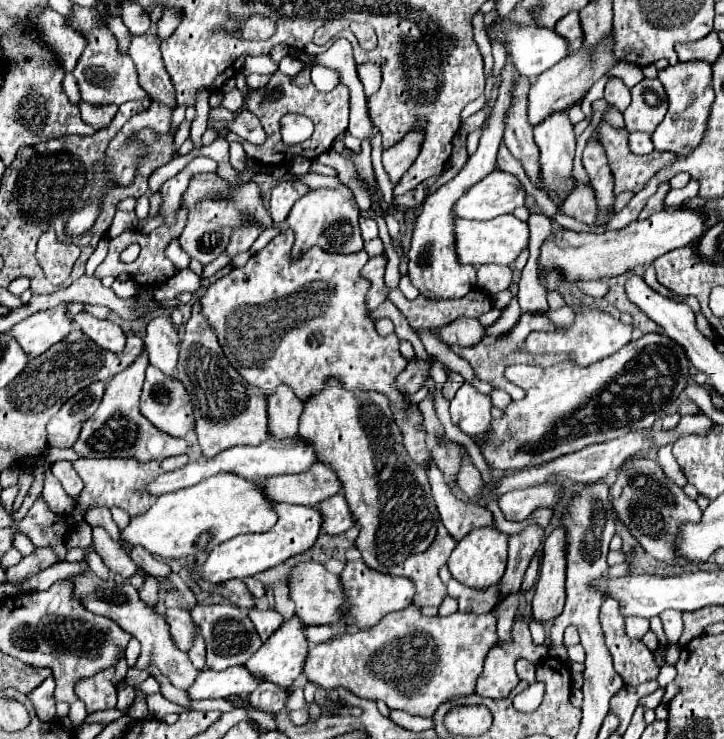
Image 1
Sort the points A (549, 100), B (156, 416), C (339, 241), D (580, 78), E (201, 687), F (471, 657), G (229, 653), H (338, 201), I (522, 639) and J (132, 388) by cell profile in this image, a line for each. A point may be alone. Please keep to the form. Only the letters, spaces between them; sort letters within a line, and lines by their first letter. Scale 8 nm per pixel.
A D
B
C H
E
F
G
I
J

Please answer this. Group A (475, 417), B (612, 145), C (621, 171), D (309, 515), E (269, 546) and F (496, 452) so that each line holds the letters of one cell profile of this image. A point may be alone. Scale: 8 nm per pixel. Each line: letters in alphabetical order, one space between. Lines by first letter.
A
B C
D E
F

